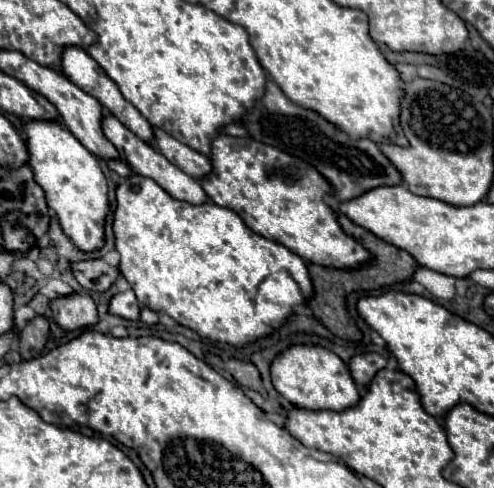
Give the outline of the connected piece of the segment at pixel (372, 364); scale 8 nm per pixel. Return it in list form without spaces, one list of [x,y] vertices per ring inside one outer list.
[[[358,353],[350,359],[348,363],[352,379],[358,383],[358,387],[366,387],[368,381],[372,381],[372,377],[376,375],[376,371],[386,367],[386,359],[380,353]]]

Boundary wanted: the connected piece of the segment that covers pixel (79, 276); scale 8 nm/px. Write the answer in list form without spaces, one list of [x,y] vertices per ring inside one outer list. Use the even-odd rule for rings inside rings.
[[[82,259],[82,261],[72,261],[72,275],[76,281],[88,289],[88,291],[106,291],[116,279],[118,279],[118,269],[110,267],[102,259]]]

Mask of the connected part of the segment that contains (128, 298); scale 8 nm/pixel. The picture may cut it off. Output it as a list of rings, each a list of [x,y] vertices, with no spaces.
[[[128,289],[126,293],[118,293],[118,295],[114,295],[114,297],[110,299],[108,313],[120,315],[120,317],[124,317],[124,319],[138,319],[140,303],[138,303],[134,291]]]

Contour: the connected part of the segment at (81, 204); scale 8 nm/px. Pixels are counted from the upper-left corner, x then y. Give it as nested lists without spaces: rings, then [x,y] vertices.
[[[28,119],[24,123],[28,165],[34,171],[34,181],[44,189],[46,205],[56,211],[64,233],[74,245],[86,253],[102,245],[104,219],[108,213],[108,185],[96,155],[92,155],[62,123]]]

